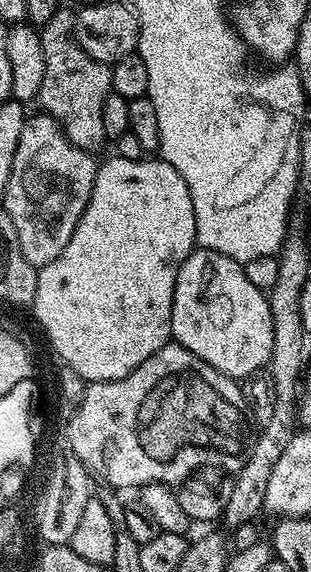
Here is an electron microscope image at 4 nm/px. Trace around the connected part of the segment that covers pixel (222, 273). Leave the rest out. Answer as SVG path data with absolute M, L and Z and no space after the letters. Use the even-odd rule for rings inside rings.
M193 249L192 255L181 264L174 284L172 338L175 345L186 348L198 356L198 360L206 360L210 368L222 372L227 378L242 380L263 371L274 352L274 327L265 291L254 288L254 284L246 280L243 265L230 256L213 250Z

